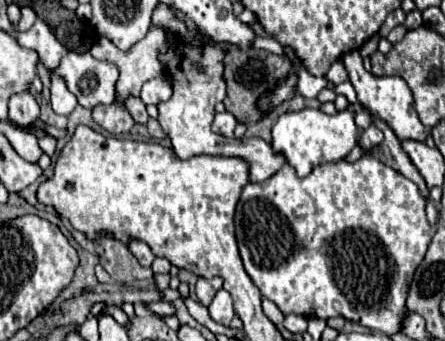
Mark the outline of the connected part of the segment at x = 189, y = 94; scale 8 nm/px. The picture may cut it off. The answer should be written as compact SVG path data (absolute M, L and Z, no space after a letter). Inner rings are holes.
M182 43L174 53L162 55L162 63L172 77L174 95L158 105L160 125L164 133L172 141L172 149L180 159L190 159L196 155L218 155L218 157L240 157L248 163L250 181L262 183L272 177L286 159L282 155L274 155L270 143L262 139L228 139L212 131L214 121L214 105L226 97L226 83L222 77L222 57L224 51L208 45L188 45ZM196 67L204 67L204 73L198 73Z

